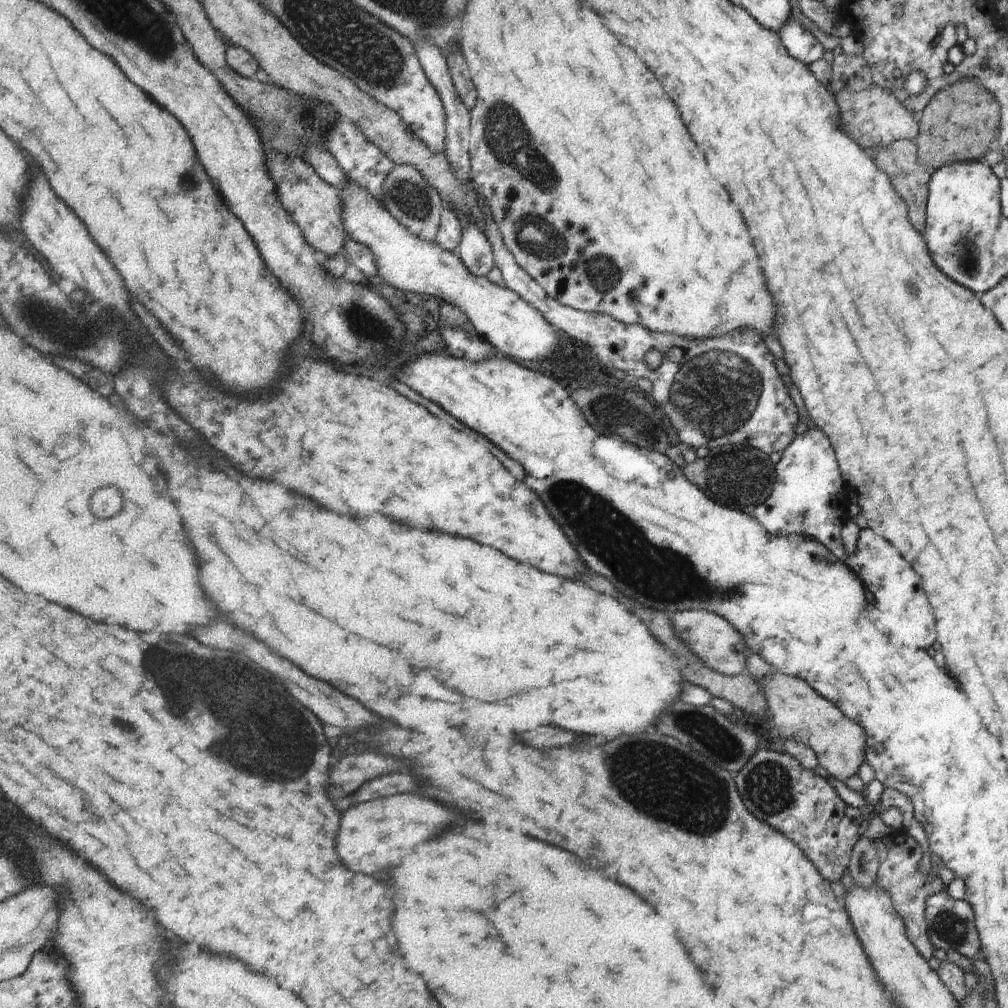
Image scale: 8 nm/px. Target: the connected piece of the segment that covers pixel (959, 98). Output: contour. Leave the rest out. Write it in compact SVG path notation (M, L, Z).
M961 80L961 82L955 82L955 84L943 86L939 92L931 94L929 104L917 116L919 134L913 142L917 146L919 164L923 164L929 172L933 172L933 170L939 170L939 168L953 164L953 162L979 162L979 160L983 162L983 154L989 148L993 148L993 142L997 138L999 120L1001 120L999 102L995 100L995 96L989 90L985 90L975 80Z

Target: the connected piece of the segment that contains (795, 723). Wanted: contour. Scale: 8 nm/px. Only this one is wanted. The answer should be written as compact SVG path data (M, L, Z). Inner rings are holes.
M769 674L759 682L763 688L763 696L767 700L775 736L779 740L793 738L799 744L809 746L817 756L817 764L827 772L827 778L845 782L857 774L859 766L865 762L865 738L867 738L857 722L849 720L839 708L835 708L835 704L813 692L813 688L801 678L785 674Z

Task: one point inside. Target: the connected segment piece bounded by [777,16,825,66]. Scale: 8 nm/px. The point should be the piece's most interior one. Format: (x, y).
(800, 44)

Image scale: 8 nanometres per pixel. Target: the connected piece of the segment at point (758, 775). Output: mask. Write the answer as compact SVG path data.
M765 748L755 752L733 780L751 816L793 840L825 880L833 882L841 878L843 870L849 866L851 850L859 840L857 830L865 818L865 810L843 804L825 778L801 768L791 756Z

